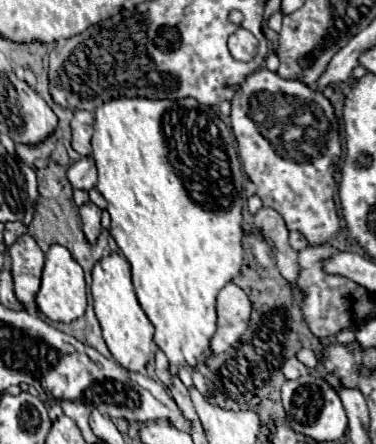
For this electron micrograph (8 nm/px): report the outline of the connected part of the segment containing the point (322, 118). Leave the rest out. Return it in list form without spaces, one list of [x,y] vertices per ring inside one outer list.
[[[265,67],[249,75],[245,85],[235,87],[235,91],[237,95],[231,101],[231,129],[237,137],[239,157],[243,161],[245,173],[259,187],[257,195],[261,197],[263,207],[275,209],[285,219],[287,229],[303,233],[309,245],[323,245],[329,239],[337,237],[341,231],[341,223],[333,199],[337,187],[333,171],[343,149],[339,137],[339,121],[329,99],[321,91],[307,87],[303,81],[283,79],[277,73],[267,71]]]

